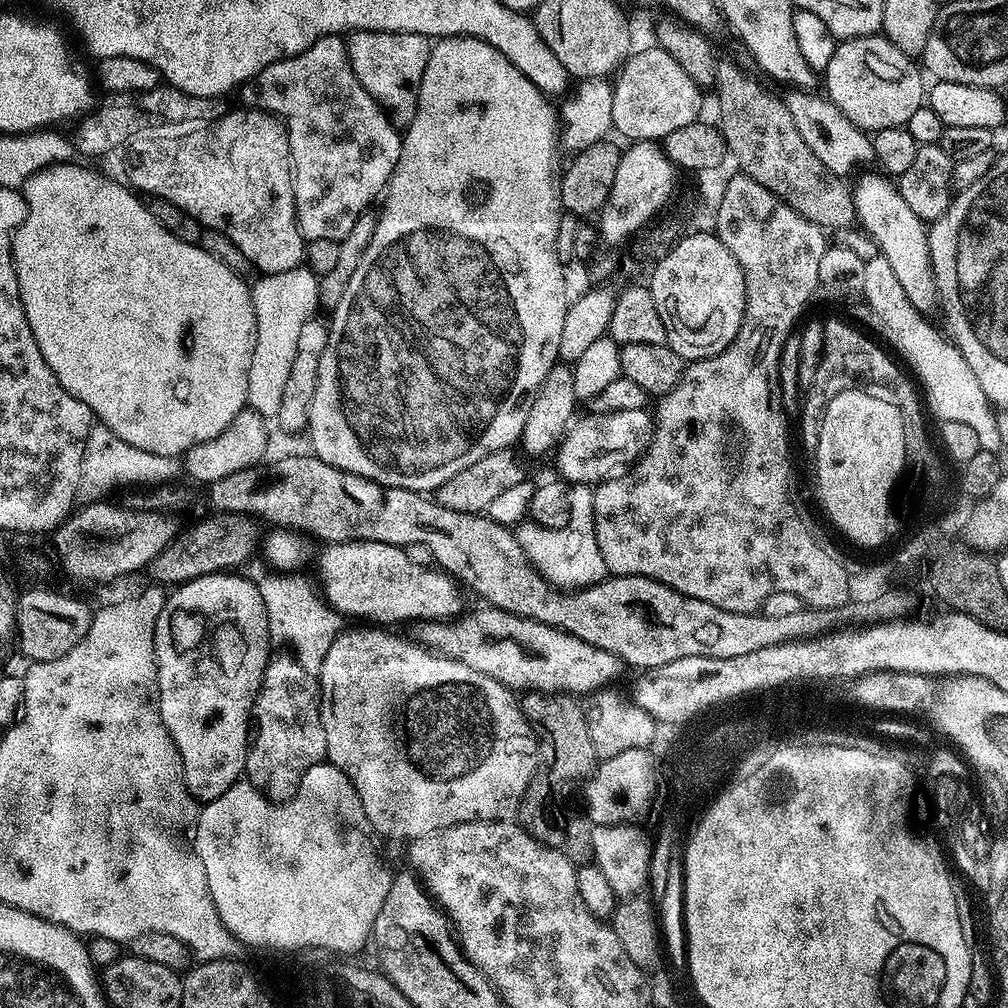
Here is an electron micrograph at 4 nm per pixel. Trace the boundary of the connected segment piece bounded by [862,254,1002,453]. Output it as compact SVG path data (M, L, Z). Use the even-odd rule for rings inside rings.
M869 255L864 265L866 279L862 282L864 287L862 299L868 303L869 310L876 315L885 338L892 343L891 351L903 361L906 368L908 363L907 371L913 372L911 375L915 377L918 384L920 379L919 387L922 389L922 400L927 411L929 408L936 415L937 421L963 422L965 426L972 427L983 451L999 453L1002 445L996 421L998 413L986 398L978 378L974 378L974 370L970 370L970 362L966 362L966 358L951 339L945 335L943 337L927 321L929 319L923 313L910 306L910 298L906 298L906 290L902 290L898 277L894 275L890 262L886 262L884 256Z

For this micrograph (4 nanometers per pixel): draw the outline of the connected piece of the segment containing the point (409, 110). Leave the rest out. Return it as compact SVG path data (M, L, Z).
M354 32L347 37L346 43L350 66L354 70L358 82L362 82L362 86L366 86L368 93L382 105L397 128L407 129L408 123L418 110L418 90L422 86L422 74L426 74L430 47L429 37L405 32Z

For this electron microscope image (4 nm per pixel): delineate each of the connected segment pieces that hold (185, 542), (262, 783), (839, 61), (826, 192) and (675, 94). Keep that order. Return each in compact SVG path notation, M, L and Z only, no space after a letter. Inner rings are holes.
M215 513L208 515L198 521L196 524L188 527L173 539L165 543L157 556L149 562L146 572L153 576L155 583L160 586L179 586L186 581L192 581L194 578L206 577L212 573L231 571L236 566L242 565L256 550L260 540L259 521L255 517L250 517L245 513Z
M273 655L264 671L262 686L256 692L254 739L248 750L246 765L248 783L253 784L267 800L273 800L275 804L284 804L298 790L306 770L310 770L310 766L321 763L327 755L326 730L322 730L322 718L320 717L319 679L306 674L306 670L295 655Z
M877 34L840 40L834 58L830 58L830 66L823 70L822 88L824 84L828 99L854 126L871 134L887 128L903 128L910 122L914 110L925 107L923 79L921 65L913 57L898 50L883 34ZM876 52L889 52L892 56L879 56Z
M724 58L716 61L716 104L720 107L720 120L718 127L724 135L725 149L736 159L736 164L743 175L754 178L754 182L762 182L766 190L770 190L786 206L790 206L802 218L814 222L818 227L831 230L831 228L844 228L848 223L856 220L856 203L852 201L853 189L848 188L843 179L834 175L818 158L814 158L814 150L802 142L802 134L798 134L798 126L794 126L794 118L790 118L790 110L784 105L783 99L772 92L767 92L752 76L747 76L732 60Z
M658 46L651 47L644 48L641 52L633 51L619 69L620 77L614 80L612 127L617 133L620 131L625 136L625 141L628 142L637 140L660 142L663 141L666 134L670 134L682 126L695 124L701 119L700 107L704 104L703 98L700 97L701 85L696 84L694 78L690 78L690 74L686 74L686 70L682 70L682 66L678 66L678 62L674 62L674 58L670 58L670 54L666 54L666 50L662 50Z

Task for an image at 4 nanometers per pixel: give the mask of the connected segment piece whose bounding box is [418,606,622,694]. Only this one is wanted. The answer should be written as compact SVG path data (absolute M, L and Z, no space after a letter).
M480 606L465 618L457 622L421 623L419 643L466 666L474 666L474 670L505 684L509 690L591 694L609 685L622 669L622 662L614 654L590 646L590 642L582 642L582 638L574 638L574 634L561 628L515 616L501 608Z

